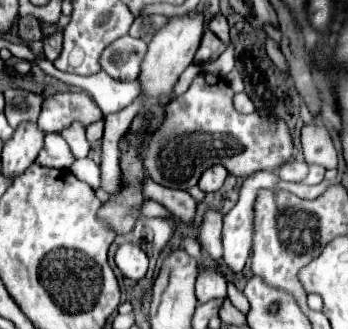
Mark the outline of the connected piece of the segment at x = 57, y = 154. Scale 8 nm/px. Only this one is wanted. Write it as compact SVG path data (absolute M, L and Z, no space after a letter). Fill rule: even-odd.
M58 135L44 137L44 145L42 145L42 151L40 151L36 163L44 165L44 167L60 167L60 169L66 167L68 169L72 165L72 161L74 161L74 157L62 137L58 137Z

